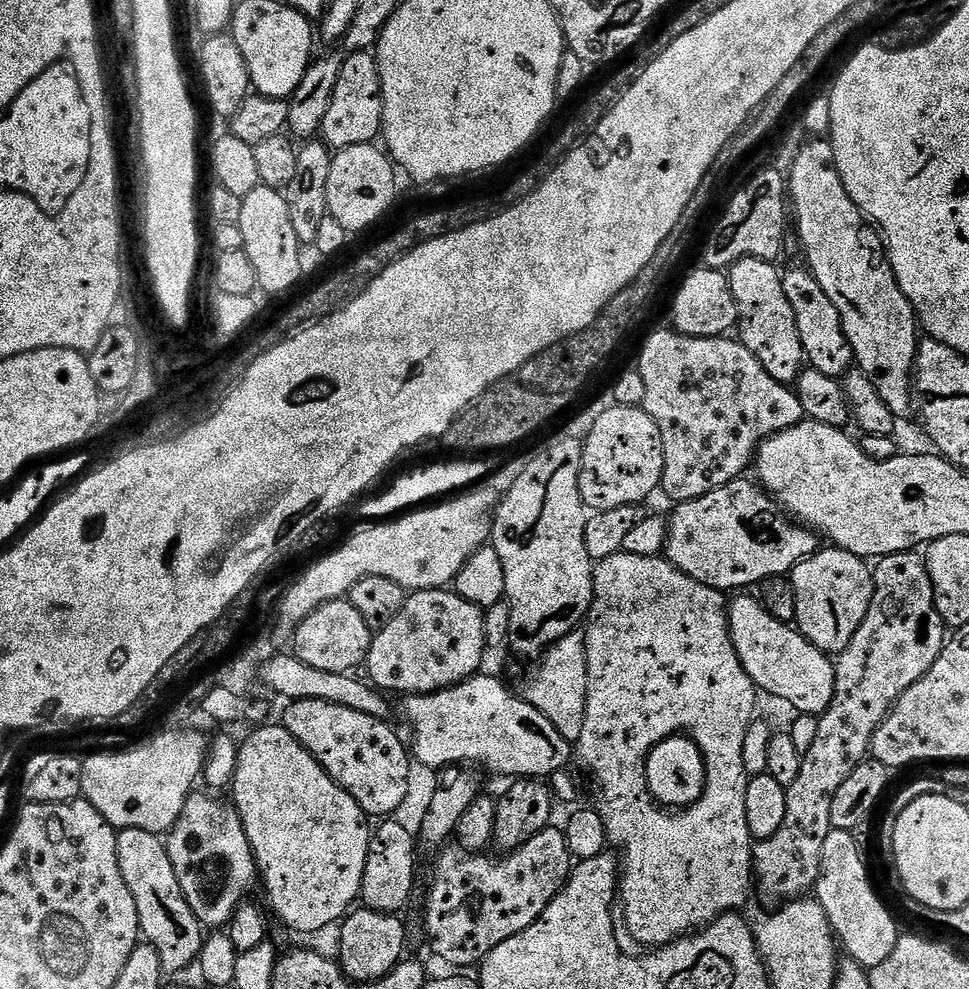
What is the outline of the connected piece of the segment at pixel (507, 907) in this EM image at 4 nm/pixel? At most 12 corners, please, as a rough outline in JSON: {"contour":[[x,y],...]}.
{"contour":[[544,828],[491,860],[447,848],[424,928],[433,954],[479,965],[529,928],[574,867]]}

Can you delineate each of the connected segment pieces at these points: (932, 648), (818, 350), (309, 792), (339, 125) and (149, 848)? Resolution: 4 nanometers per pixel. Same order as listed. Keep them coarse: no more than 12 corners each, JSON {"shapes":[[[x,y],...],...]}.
{"shapes":[[[927,559],[874,568],[836,693],[752,846],[768,910],[807,897],[838,786],[946,643]],[[806,266],[783,273],[786,298],[814,370],[854,367],[838,306]],[[279,723],[230,785],[277,918],[357,903],[369,817]],[[371,51],[344,56],[322,139],[371,144],[383,127]],[[122,828],[122,878],[165,969],[193,967],[206,932],[167,843]]]}

